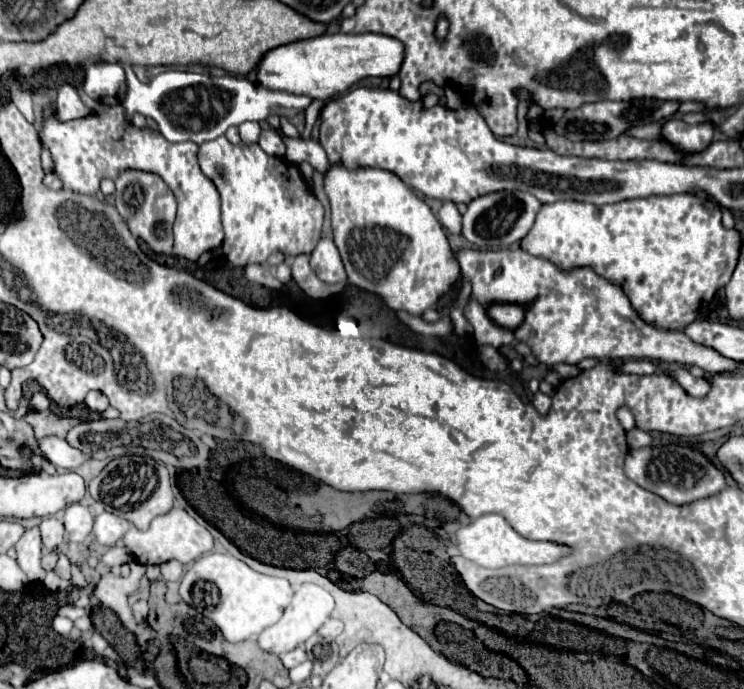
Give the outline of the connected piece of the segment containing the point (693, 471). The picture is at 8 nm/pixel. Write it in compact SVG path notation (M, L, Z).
M686 445L630 449L624 471L636 485L660 495L674 505L688 505L700 499L708 499L726 487L724 475L702 453Z

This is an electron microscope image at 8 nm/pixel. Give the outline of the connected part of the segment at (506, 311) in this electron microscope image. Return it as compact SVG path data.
M496 303L488 310L488 315L497 325L516 329L524 320L525 309L520 305Z

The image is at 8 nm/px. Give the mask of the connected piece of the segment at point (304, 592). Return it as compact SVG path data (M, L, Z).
M304 583L296 593L294 593L294 599L290 603L290 607L284 611L282 619L264 629L258 637L258 645L268 651L268 653L274 653L274 655L279 655L284 667L290 669L300 665L304 661L309 661L310 656L312 657L312 650L307 650L308 648L296 648L300 643L304 643L308 637L312 637L322 625L324 621L330 617L334 609L334 599L328 591L324 591L322 587L318 585L312 585L312 583Z

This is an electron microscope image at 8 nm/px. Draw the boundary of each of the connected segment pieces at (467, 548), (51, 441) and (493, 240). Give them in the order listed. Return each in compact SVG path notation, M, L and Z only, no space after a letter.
M484 515L456 531L456 547L462 557L474 561L480 567L500 569L506 565L550 565L572 553L570 545L554 541L532 541L516 533L502 515Z
M44 437L40 439L40 449L44 457L54 463L56 467L64 469L76 469L84 461L88 461L88 455L76 447L72 447L68 441L58 439L58 437Z
M498 191L482 195L468 203L468 211L462 215L462 235L480 249L506 249L528 235L540 207L542 203L526 191Z

